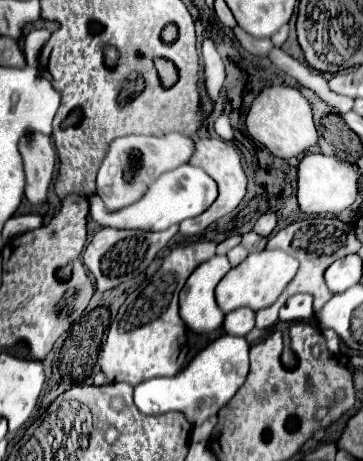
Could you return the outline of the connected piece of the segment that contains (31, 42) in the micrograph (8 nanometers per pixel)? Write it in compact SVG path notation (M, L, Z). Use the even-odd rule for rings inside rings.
M38 29L38 31L30 31L24 39L24 57L28 61L30 67L36 67L38 65L38 55L40 55L40 49L44 47L44 43L48 41L50 33L44 31L44 29Z

